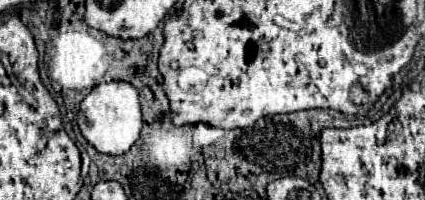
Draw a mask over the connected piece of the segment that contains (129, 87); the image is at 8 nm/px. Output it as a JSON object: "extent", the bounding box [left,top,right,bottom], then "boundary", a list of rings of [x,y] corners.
{"extent":[77,80,143,154],"boundary":[[[113,80],[113,82],[103,82],[95,86],[85,100],[81,102],[81,110],[77,116],[81,134],[85,140],[95,146],[97,152],[101,154],[125,154],[139,138],[143,120],[141,120],[141,104],[139,104],[139,92],[133,84],[123,82],[123,80]]]}

